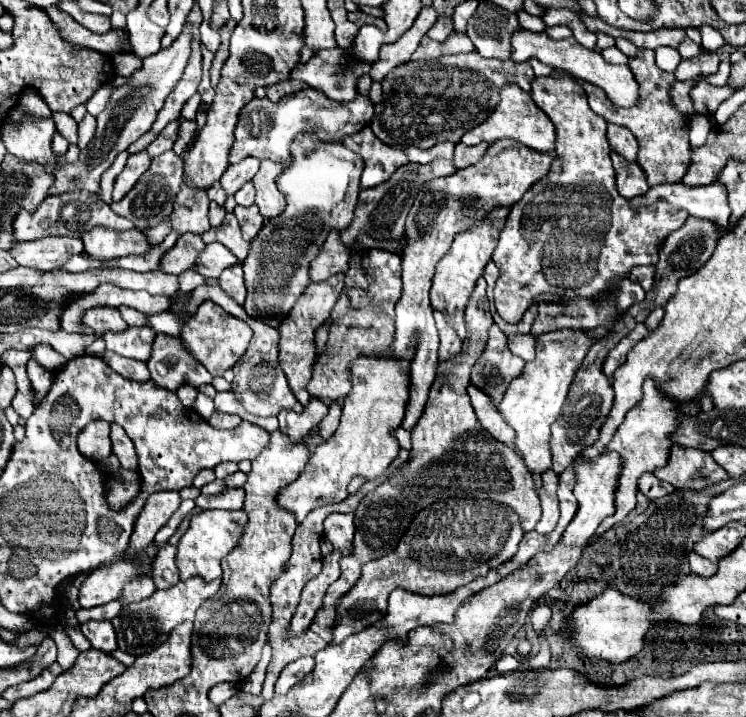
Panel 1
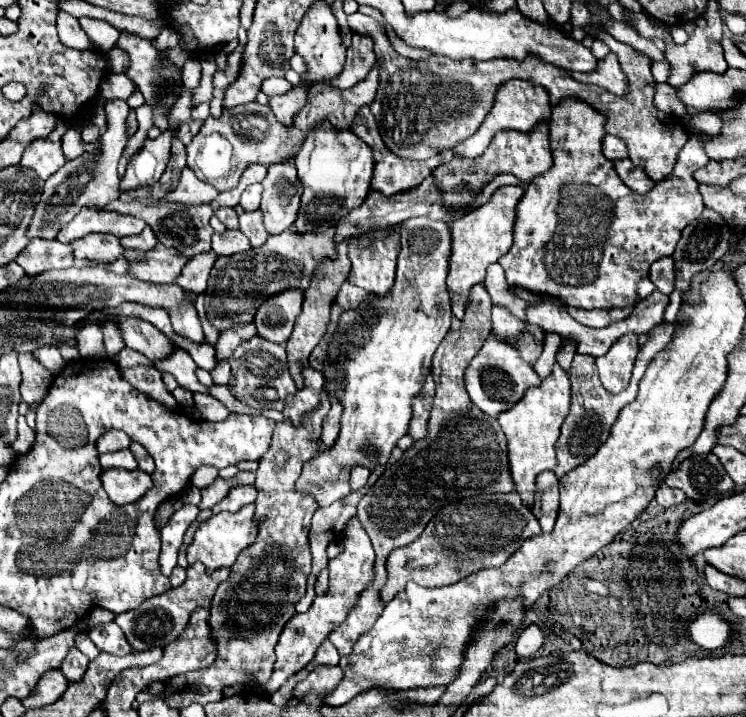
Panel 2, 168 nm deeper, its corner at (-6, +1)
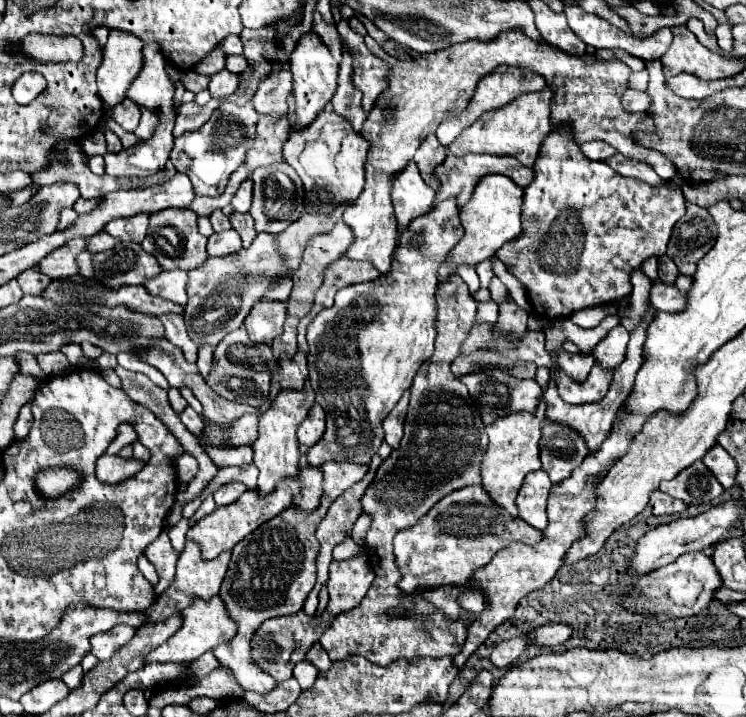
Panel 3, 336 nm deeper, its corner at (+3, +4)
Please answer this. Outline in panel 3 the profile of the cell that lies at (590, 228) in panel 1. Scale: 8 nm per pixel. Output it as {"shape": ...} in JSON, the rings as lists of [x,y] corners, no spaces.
{"shape":[[[567,126],[553,128],[547,134],[547,138],[541,144],[541,150],[539,150],[537,162],[533,166],[533,172],[535,172],[535,180],[533,180],[533,184],[529,184],[525,188],[525,194],[523,194],[523,232],[515,240],[509,240],[507,244],[503,244],[503,248],[499,248],[499,252],[495,256],[507,266],[507,270],[515,278],[519,278],[523,282],[523,286],[527,288],[527,294],[529,294],[529,302],[533,304],[535,312],[543,314],[547,318],[567,318],[577,310],[583,310],[583,308],[589,308],[589,306],[601,306],[601,304],[607,304],[607,302],[615,302],[615,300],[621,300],[623,296],[631,294],[631,282],[629,282],[631,272],[637,270],[647,258],[665,254],[671,230],[673,230],[675,222],[685,214],[685,198],[683,198],[683,192],[681,192],[683,180],[679,180],[679,174],[677,174],[677,178],[671,178],[661,186],[649,186],[649,184],[643,184],[635,178],[623,178],[615,170],[611,170],[605,162],[593,162],[587,156],[583,156],[579,144],[573,138],[571,128],[567,128]]]}

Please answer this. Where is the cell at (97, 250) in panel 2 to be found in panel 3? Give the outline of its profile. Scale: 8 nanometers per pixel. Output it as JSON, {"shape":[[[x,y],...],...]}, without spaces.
{"shape":[[[75,238],[63,244],[63,248],[55,248],[51,256],[45,256],[39,266],[43,268],[49,278],[71,278],[77,274],[77,256],[79,252],[87,250],[87,240],[89,238]]]}

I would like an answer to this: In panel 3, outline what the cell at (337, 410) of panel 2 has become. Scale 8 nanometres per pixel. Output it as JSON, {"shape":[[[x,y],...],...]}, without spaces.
{"shape":[[[315,404],[315,406],[311,408],[309,416],[307,416],[307,418],[303,420],[303,424],[299,426],[297,438],[299,438],[301,444],[313,446],[313,444],[317,444],[317,442],[321,440],[323,432],[325,432],[325,410],[323,410],[319,404]]]}

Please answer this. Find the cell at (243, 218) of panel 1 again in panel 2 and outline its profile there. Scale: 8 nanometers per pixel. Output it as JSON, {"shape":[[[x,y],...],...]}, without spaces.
{"shape":[[[260,211],[242,213],[242,215],[240,215],[240,231],[250,239],[250,245],[252,245],[252,247],[260,247],[260,245],[268,239],[268,233],[266,233],[266,229],[264,229]]]}

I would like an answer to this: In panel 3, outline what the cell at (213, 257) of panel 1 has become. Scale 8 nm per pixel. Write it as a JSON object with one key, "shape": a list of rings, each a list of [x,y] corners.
{"shape":[[[175,270],[175,272],[161,272],[159,276],[147,280],[143,284],[151,294],[167,298],[171,302],[177,304],[187,304],[187,272],[183,270]]]}

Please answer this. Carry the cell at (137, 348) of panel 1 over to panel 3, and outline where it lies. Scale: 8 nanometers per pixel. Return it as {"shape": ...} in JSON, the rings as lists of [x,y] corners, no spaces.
{"shape":[[[163,314],[163,318],[159,318],[159,320],[165,326],[165,338],[171,340],[175,346],[179,346],[189,362],[195,362],[197,360],[197,346],[189,338],[183,318],[175,316],[175,314]]]}

